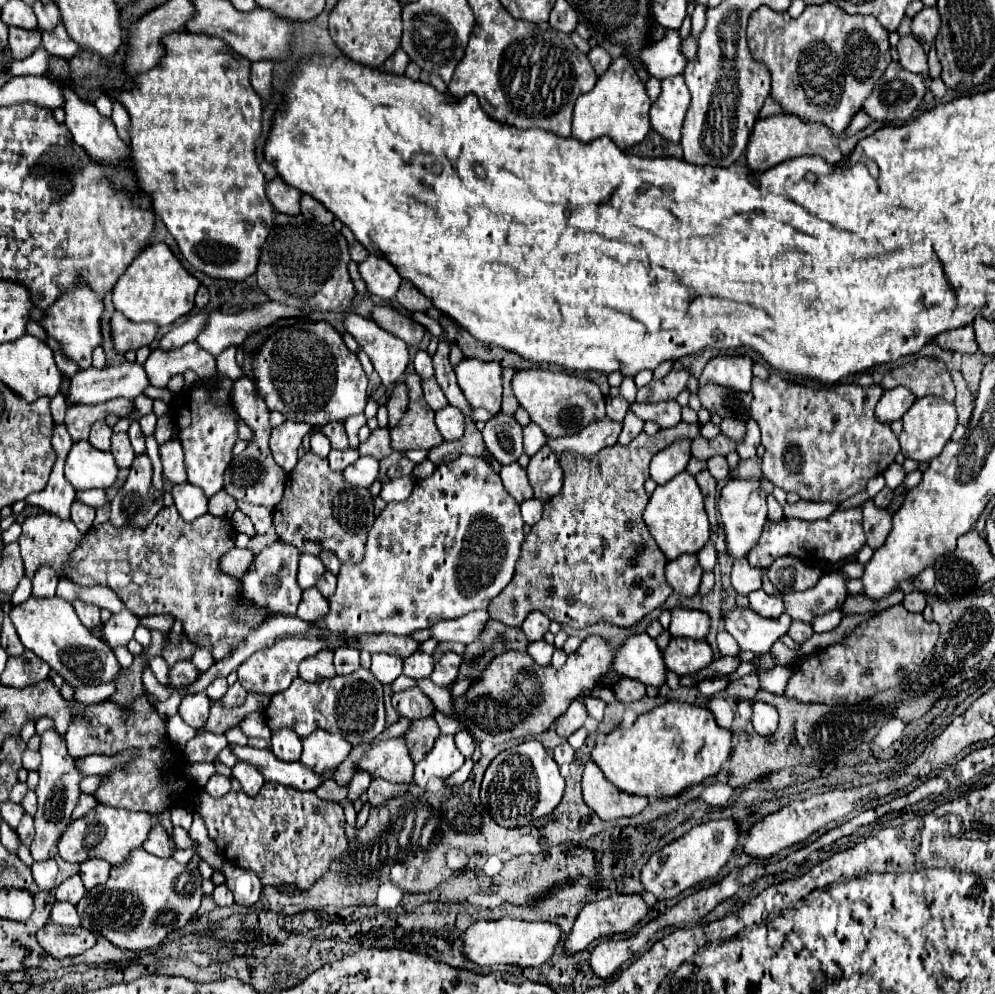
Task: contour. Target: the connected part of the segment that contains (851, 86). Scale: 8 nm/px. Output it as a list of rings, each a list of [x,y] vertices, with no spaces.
[[[834,4],[806,6],[798,20],[788,12],[758,8],[748,22],[748,46],[772,74],[772,96],[786,112],[826,124],[840,136],[874,82],[890,64],[888,32],[874,16],[850,16]]]

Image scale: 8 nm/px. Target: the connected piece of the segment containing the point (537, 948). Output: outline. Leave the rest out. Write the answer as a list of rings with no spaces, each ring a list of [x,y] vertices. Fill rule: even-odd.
[[[516,918],[500,920],[478,920],[468,926],[462,936],[462,954],[478,966],[496,966],[496,964],[516,964],[520,968],[540,966],[550,960],[554,948],[558,946],[560,928],[550,922],[524,922]]]

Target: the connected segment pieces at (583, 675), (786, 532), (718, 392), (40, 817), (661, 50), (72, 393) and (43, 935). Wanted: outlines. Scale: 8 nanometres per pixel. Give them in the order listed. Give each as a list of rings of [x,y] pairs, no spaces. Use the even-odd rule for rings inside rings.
[[[598,636],[586,638],[584,644],[568,656],[562,668],[552,668],[552,664],[538,666],[526,652],[506,650],[474,678],[476,684],[470,684],[460,698],[452,698],[452,716],[436,710],[434,718],[444,734],[456,734],[466,728],[478,742],[490,744],[502,744],[528,734],[542,734],[562,716],[572,700],[582,696],[586,690],[592,690],[600,676],[612,670],[612,656],[614,648]]]
[[[838,508],[834,510],[828,518],[822,520],[800,520],[800,518],[782,518],[778,522],[766,520],[760,540],[756,546],[748,552],[748,560],[756,568],[768,568],[772,560],[784,556],[784,554],[794,554],[800,560],[828,560],[828,562],[842,562],[852,558],[862,546],[866,544],[864,528],[862,528],[862,508]]]
[[[708,382],[708,384],[698,386],[698,398],[702,406],[710,410],[710,414],[718,414],[722,418],[750,420],[752,392],[728,390],[724,386]]]
[[[54,728],[46,730],[42,734],[40,756],[42,756],[42,762],[40,762],[40,768],[38,768],[40,780],[38,780],[38,786],[36,786],[38,810],[36,810],[36,816],[34,816],[36,834],[34,834],[34,842],[30,846],[32,858],[38,860],[38,862],[50,858],[50,854],[54,852],[54,846],[58,842],[58,836],[62,836],[64,828],[68,826],[68,818],[78,804],[78,796],[80,796],[78,784],[80,784],[80,778],[82,778],[82,774],[74,766],[74,758],[68,756],[64,738],[58,736]]]
[[[670,30],[668,36],[660,42],[646,40],[646,46],[638,52],[642,68],[650,76],[656,76],[660,80],[668,76],[678,76],[684,72],[686,58],[680,54],[680,36],[678,30]]]
[[[136,362],[108,366],[104,370],[88,368],[72,376],[66,394],[68,404],[98,404],[112,398],[134,400],[148,386],[144,368]]]
[[[46,922],[38,932],[36,938],[40,946],[54,958],[66,958],[76,956],[80,952],[86,952],[96,942],[96,936],[92,930],[84,926],[58,926],[54,922]]]

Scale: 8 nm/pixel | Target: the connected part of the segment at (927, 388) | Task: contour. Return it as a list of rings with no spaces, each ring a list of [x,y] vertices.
[[[918,358],[910,364],[890,370],[882,380],[882,388],[888,390],[896,386],[910,388],[916,394],[916,398],[932,394],[952,402],[956,394],[954,382],[946,364],[936,358]]]

